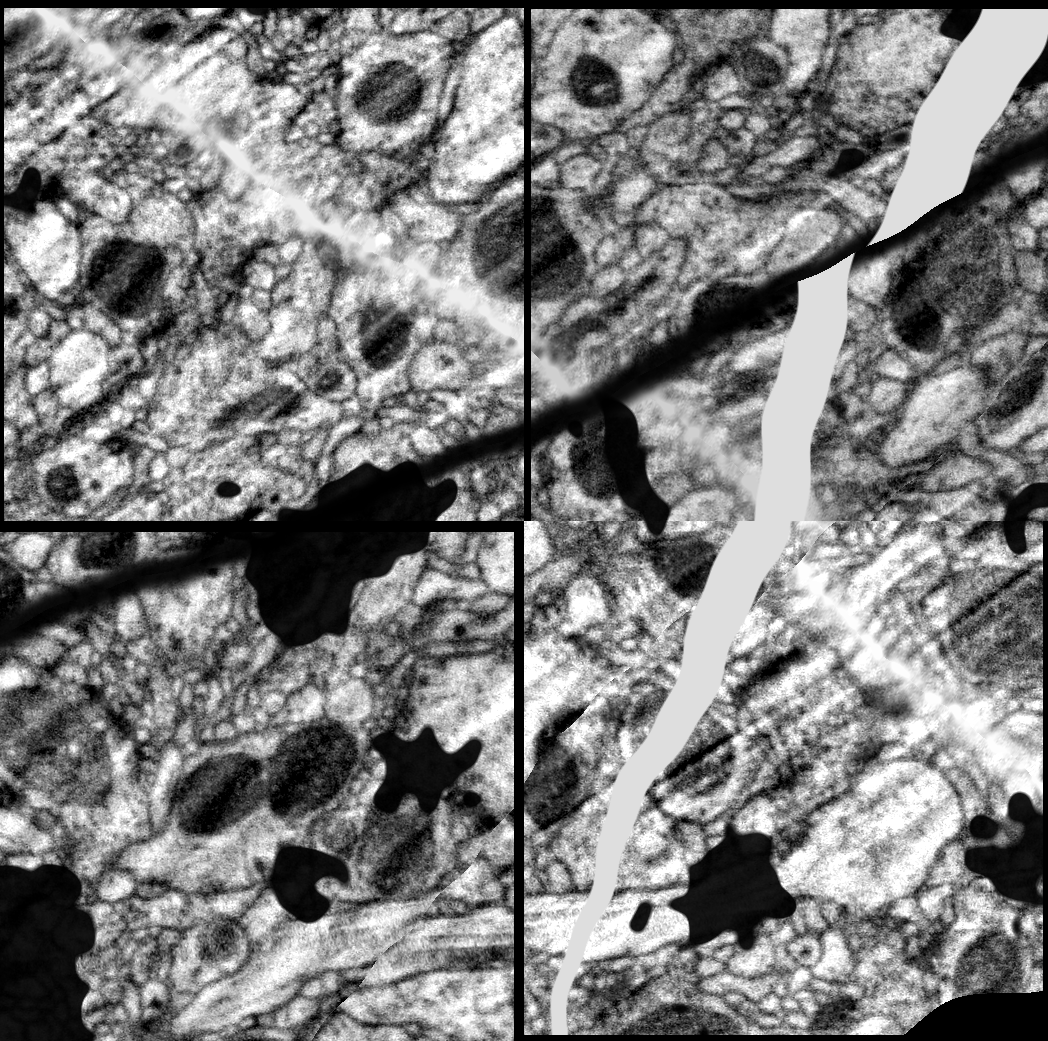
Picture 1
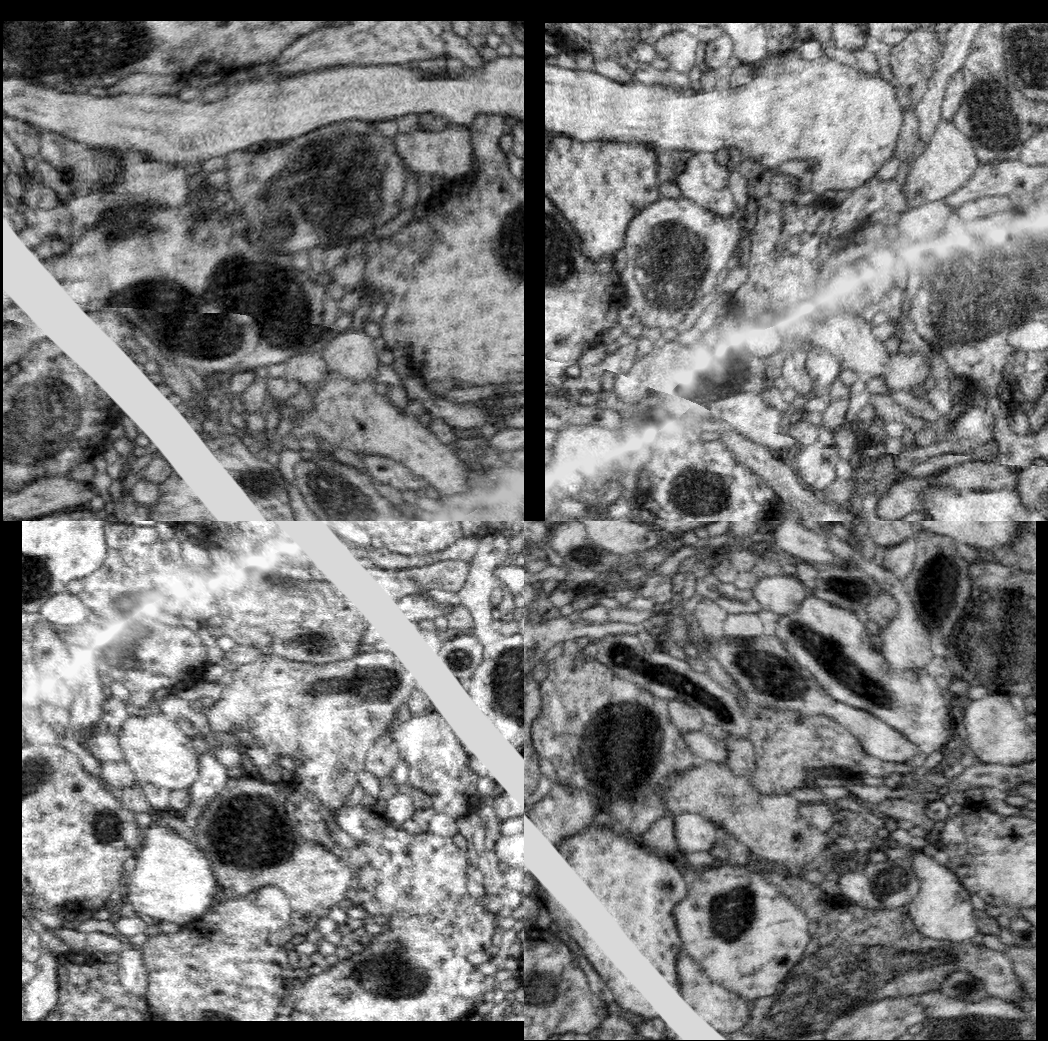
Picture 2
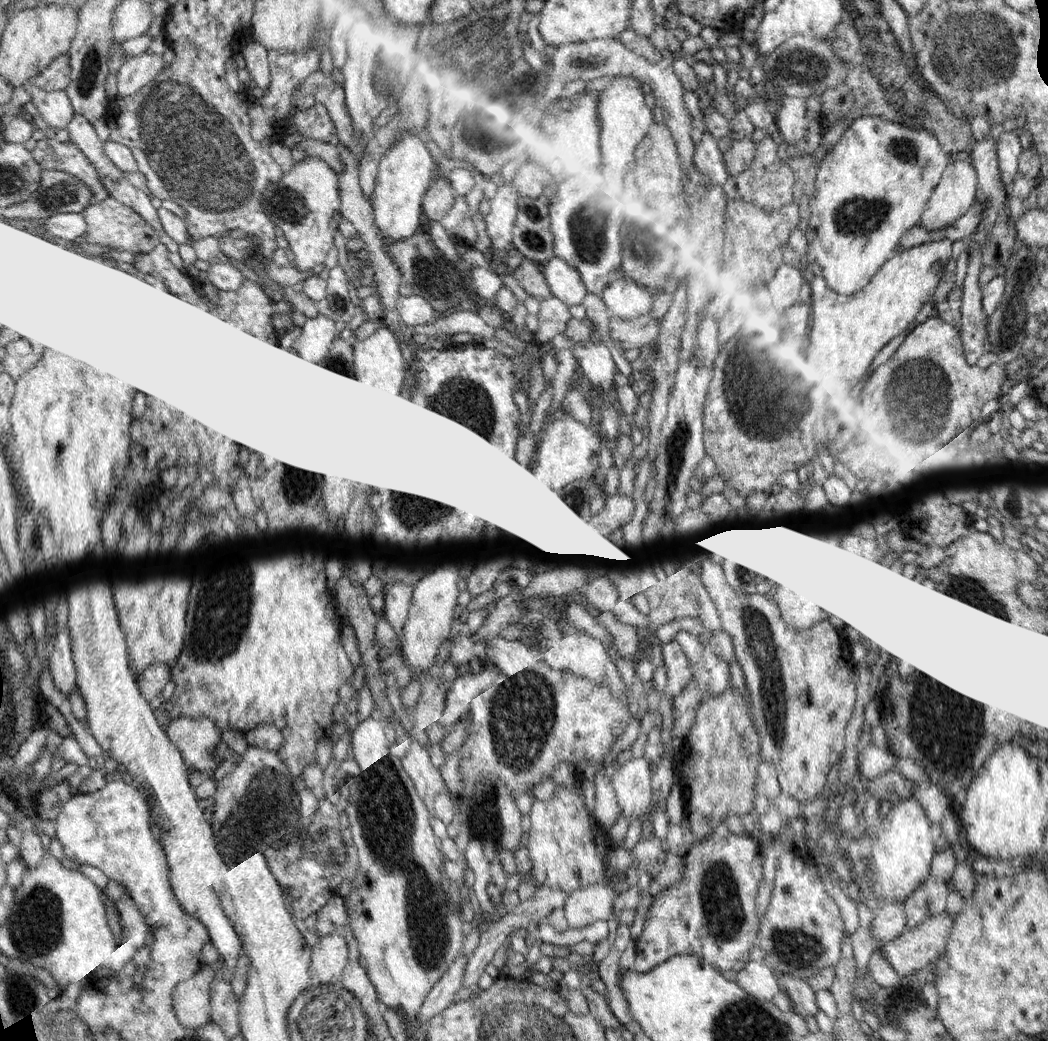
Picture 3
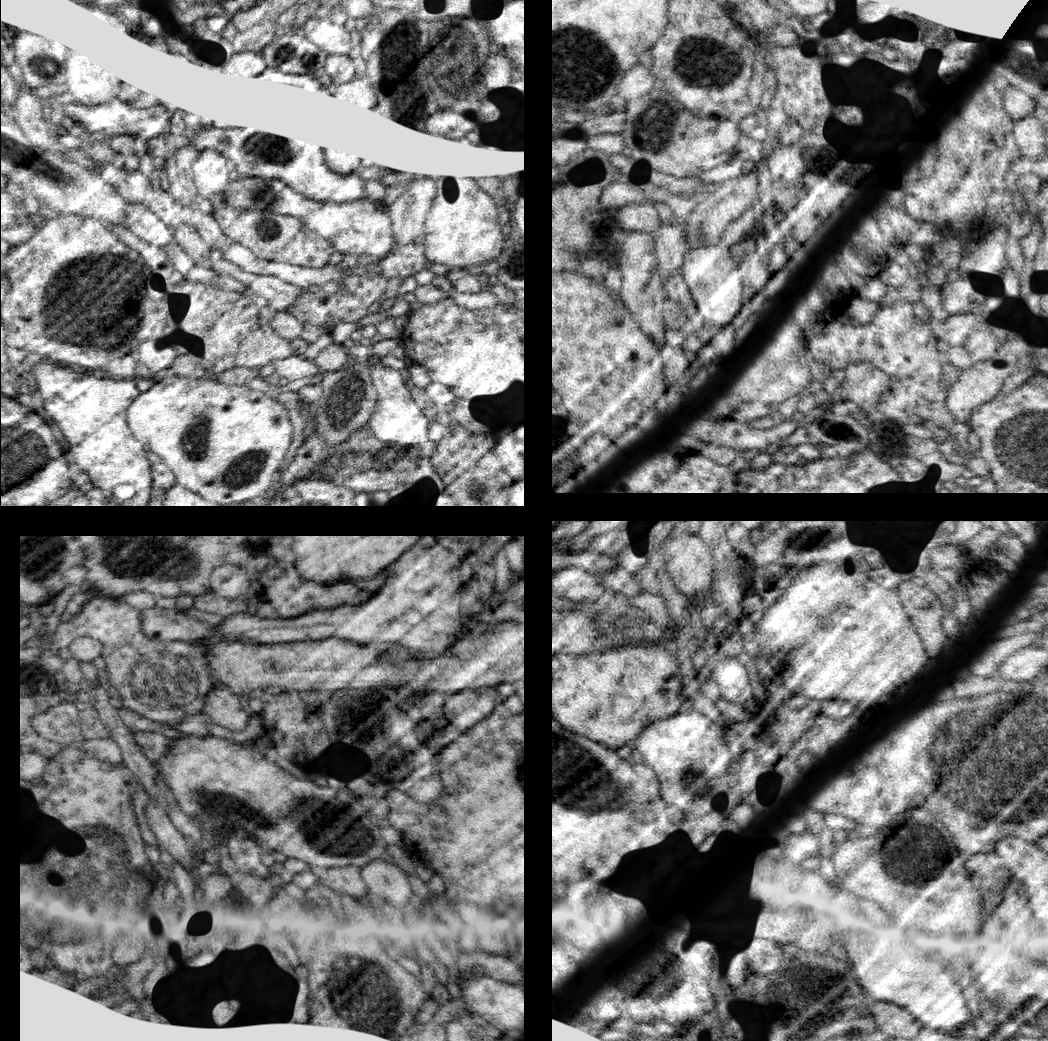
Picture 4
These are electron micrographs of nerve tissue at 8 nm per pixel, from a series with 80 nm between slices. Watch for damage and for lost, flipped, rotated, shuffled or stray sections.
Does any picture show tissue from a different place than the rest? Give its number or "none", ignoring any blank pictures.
none

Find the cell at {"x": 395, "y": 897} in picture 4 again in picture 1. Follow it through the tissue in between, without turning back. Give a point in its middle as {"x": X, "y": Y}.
{"x": 351, "y": 702}

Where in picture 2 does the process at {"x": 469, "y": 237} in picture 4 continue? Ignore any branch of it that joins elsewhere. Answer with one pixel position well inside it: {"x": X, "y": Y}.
{"x": 998, "y": 738}

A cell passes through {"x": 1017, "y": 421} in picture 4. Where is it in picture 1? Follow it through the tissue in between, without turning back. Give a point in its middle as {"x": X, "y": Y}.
{"x": 387, "y": 87}

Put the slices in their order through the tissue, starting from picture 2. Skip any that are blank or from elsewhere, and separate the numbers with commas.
2, 1, 3, 4

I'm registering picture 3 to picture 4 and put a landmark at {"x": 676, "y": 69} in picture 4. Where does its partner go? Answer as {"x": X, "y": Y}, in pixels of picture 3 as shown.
{"x": 736, "y": 939}

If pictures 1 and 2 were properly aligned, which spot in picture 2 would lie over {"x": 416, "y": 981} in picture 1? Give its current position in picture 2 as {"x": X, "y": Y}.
{"x": 367, "y": 60}

